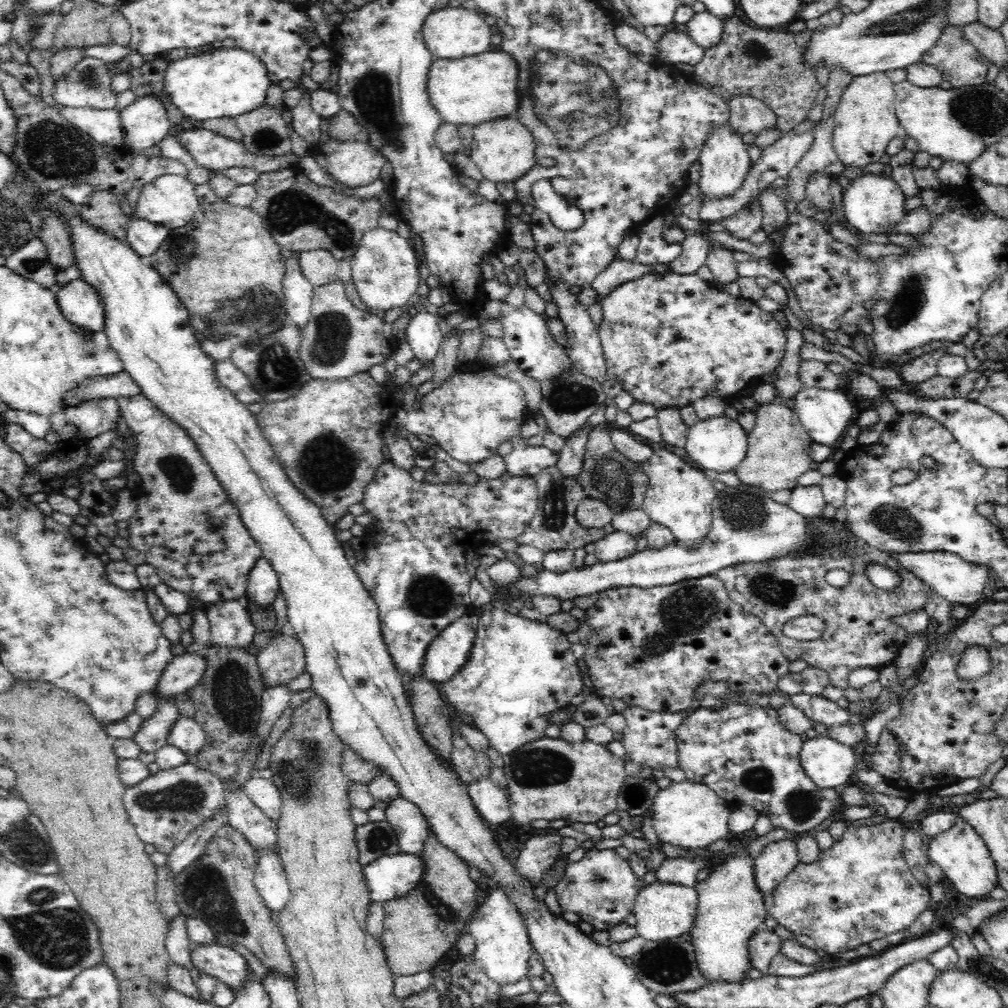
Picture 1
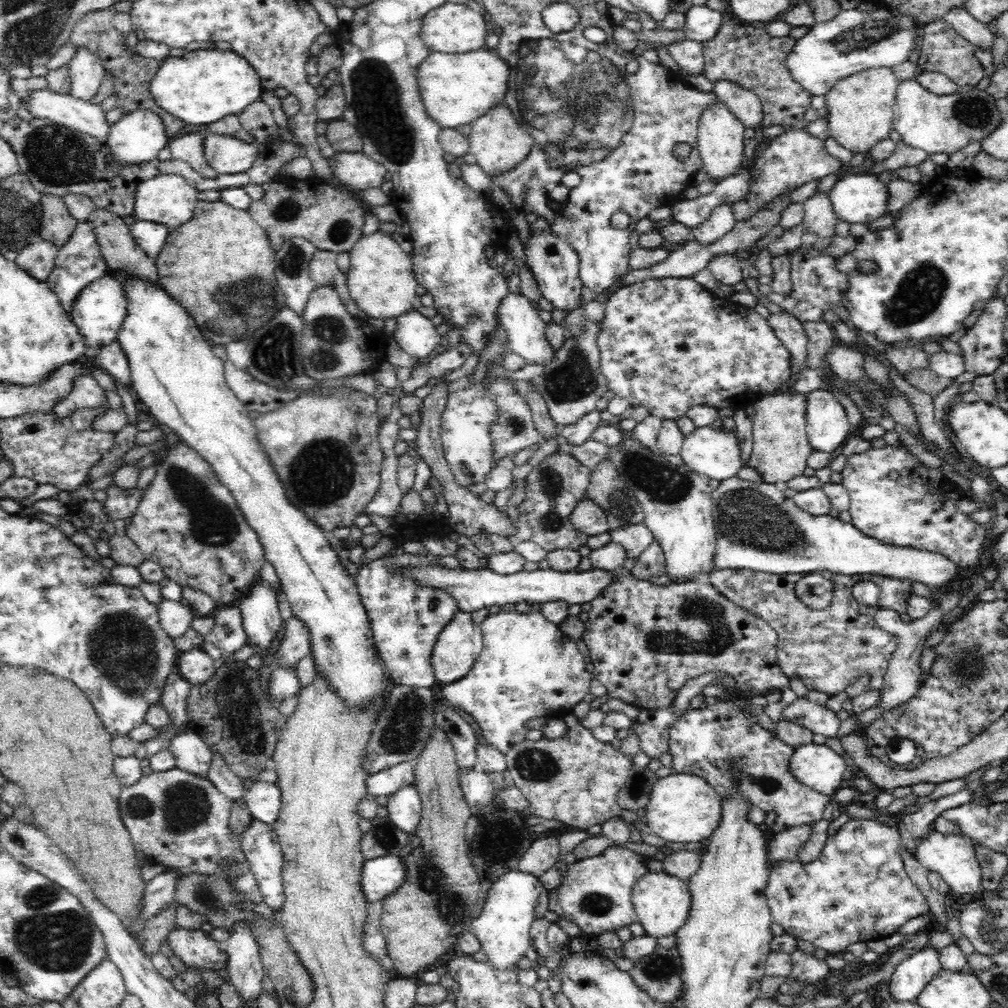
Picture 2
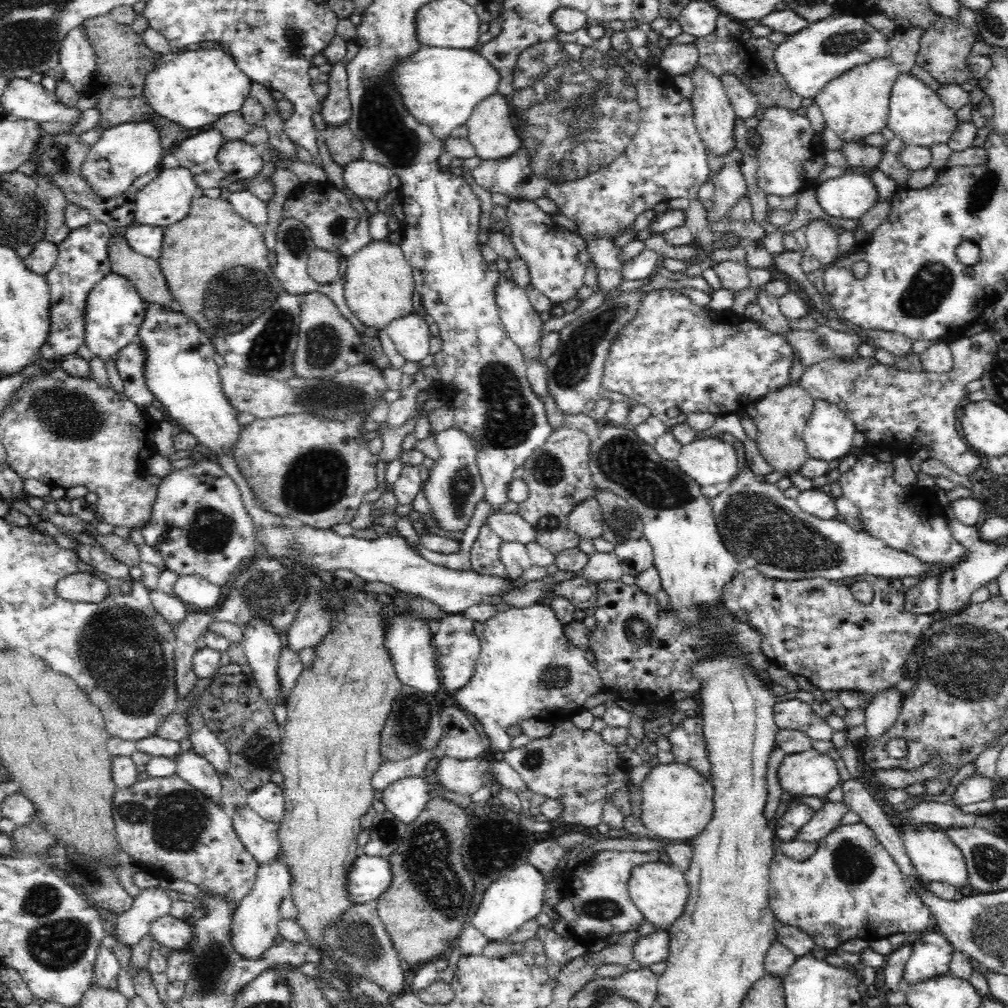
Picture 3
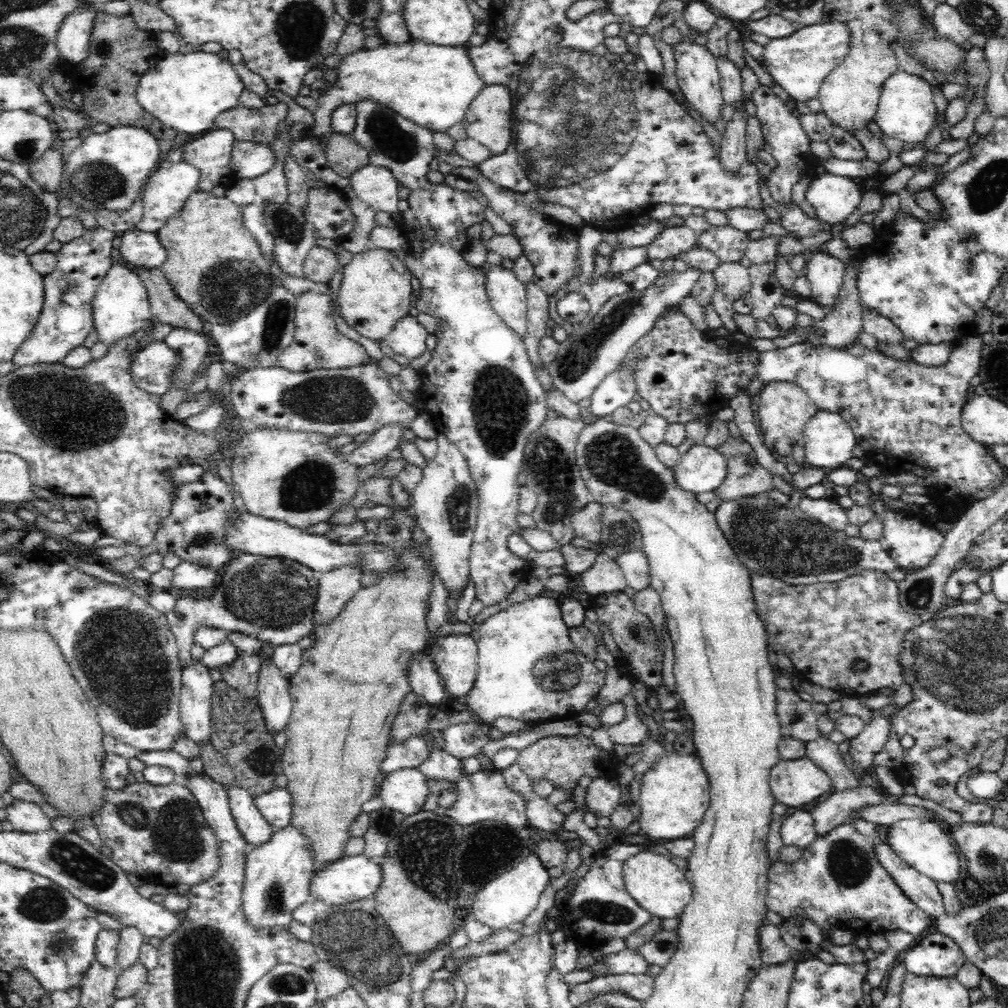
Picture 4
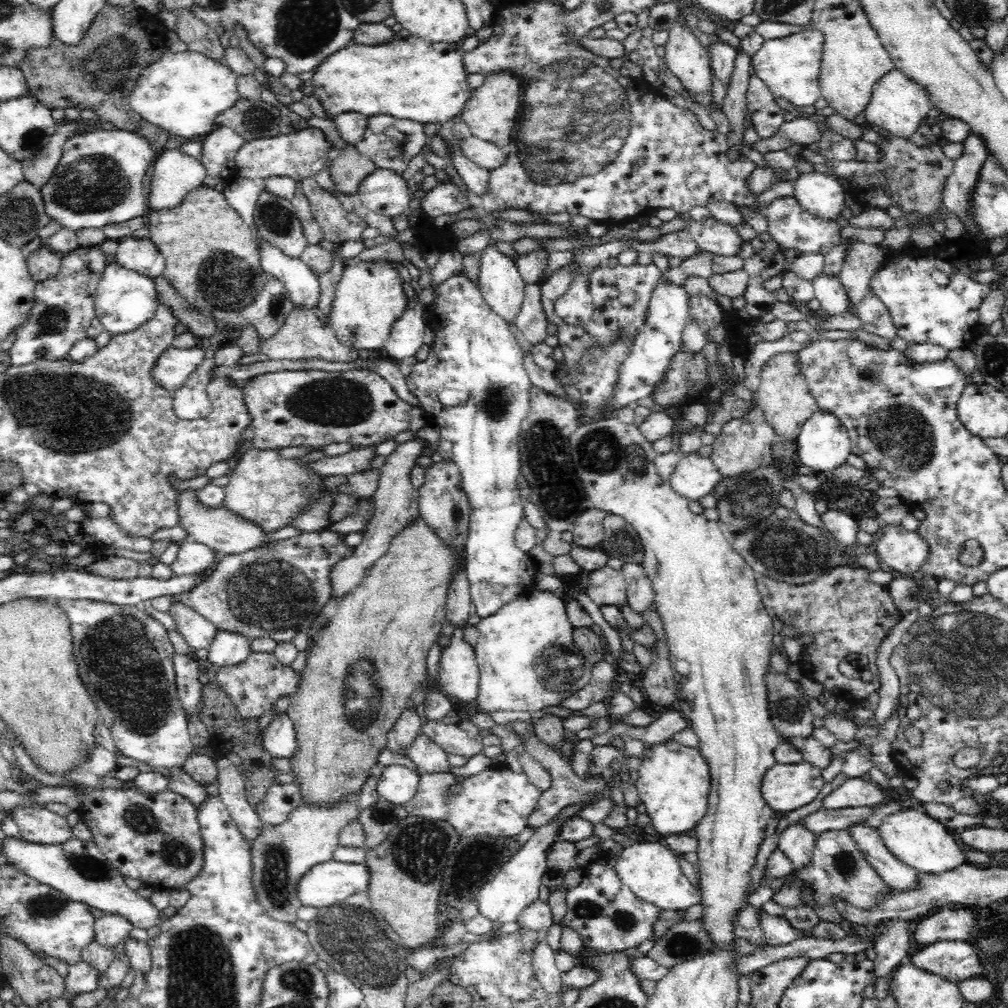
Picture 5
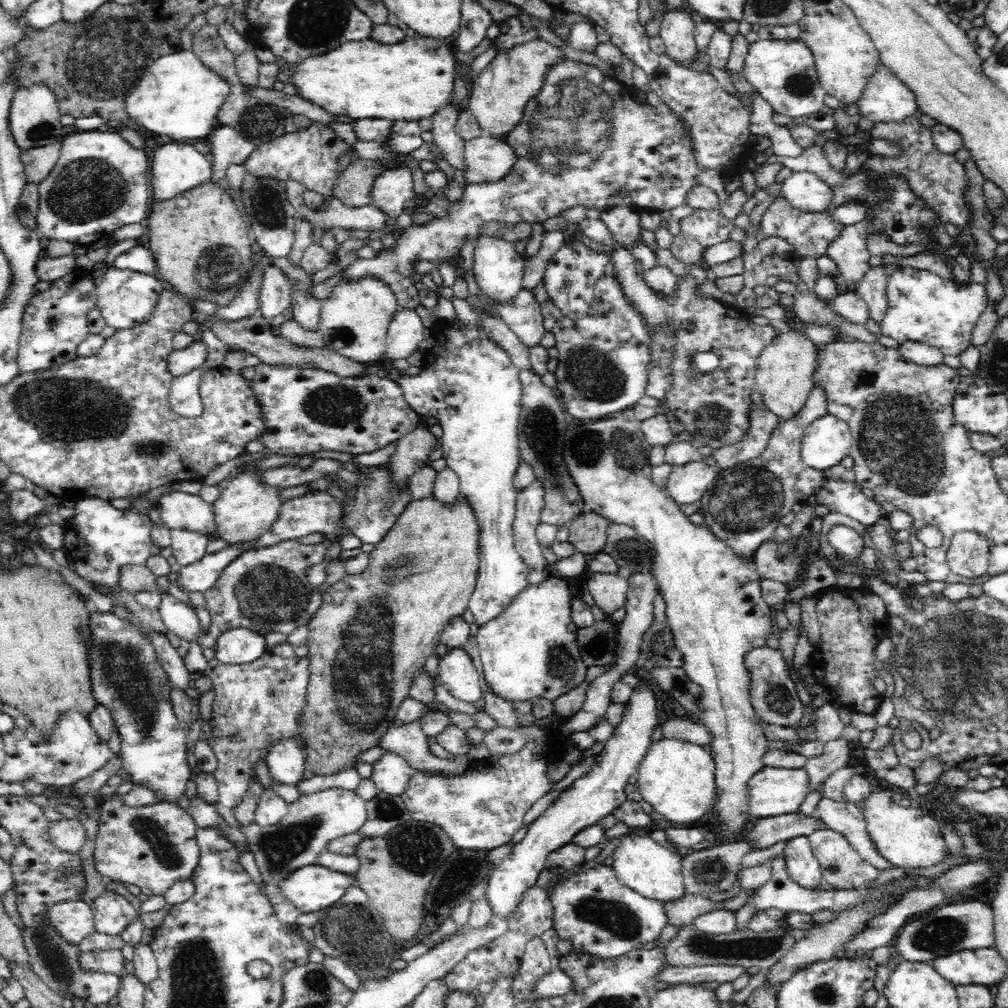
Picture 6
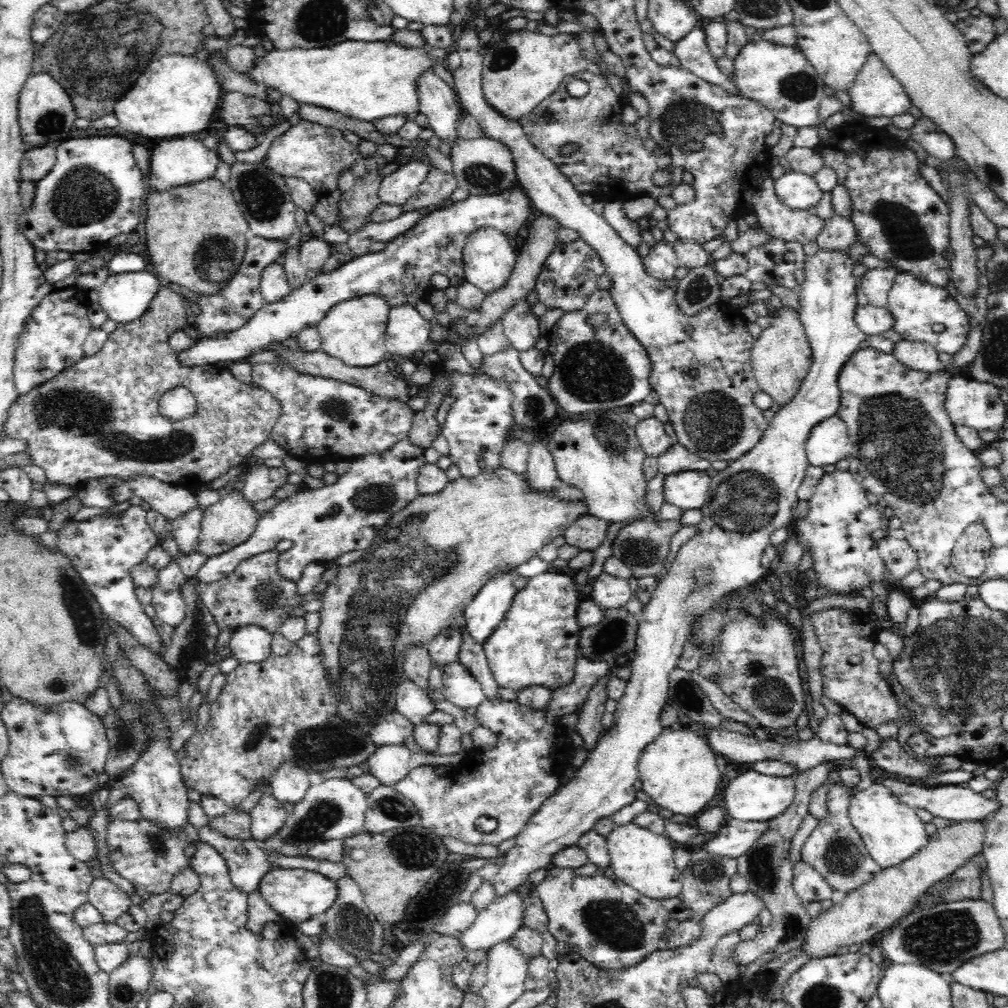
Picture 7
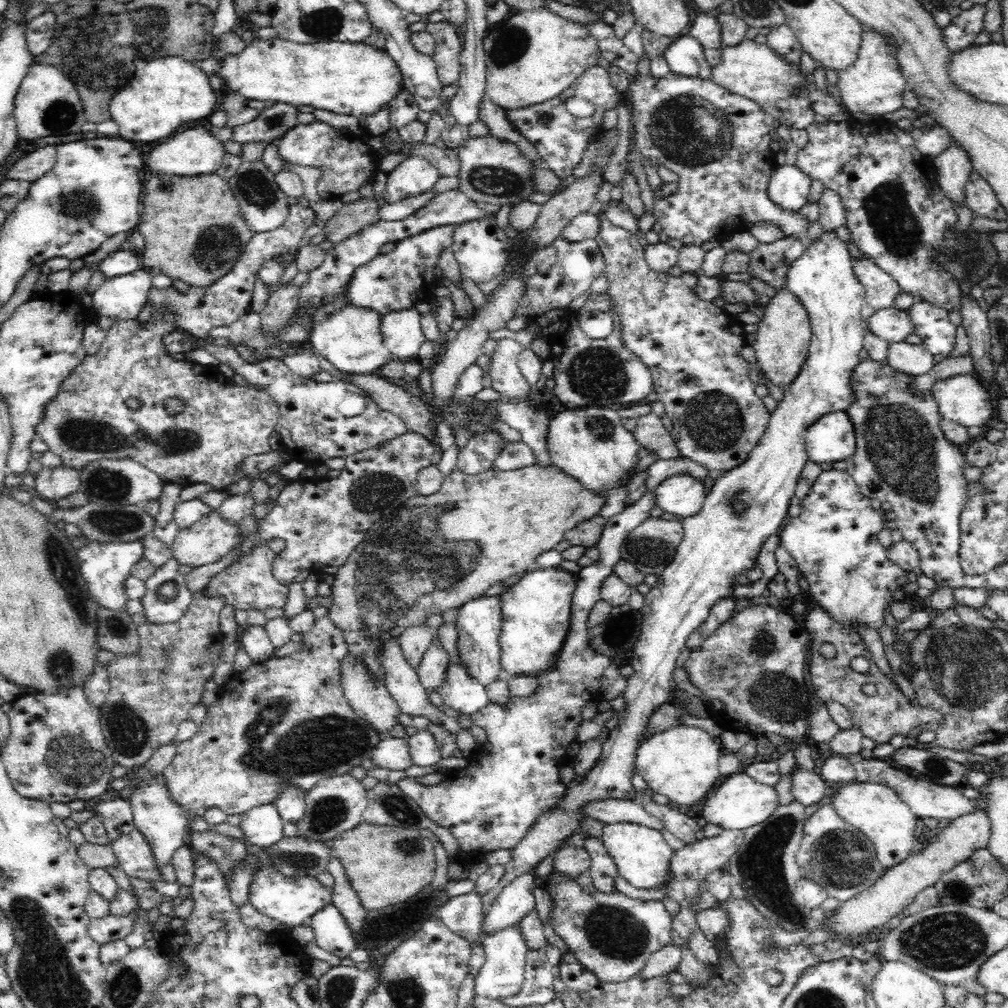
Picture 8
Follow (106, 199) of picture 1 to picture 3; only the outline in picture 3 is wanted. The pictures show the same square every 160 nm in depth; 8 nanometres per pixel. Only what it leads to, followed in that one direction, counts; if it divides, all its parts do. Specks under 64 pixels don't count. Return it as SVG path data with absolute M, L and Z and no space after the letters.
M112 229L108 241L112 273L120 274L132 282L146 303L154 302L164 309L171 309L172 297L159 261L134 252L124 236Z

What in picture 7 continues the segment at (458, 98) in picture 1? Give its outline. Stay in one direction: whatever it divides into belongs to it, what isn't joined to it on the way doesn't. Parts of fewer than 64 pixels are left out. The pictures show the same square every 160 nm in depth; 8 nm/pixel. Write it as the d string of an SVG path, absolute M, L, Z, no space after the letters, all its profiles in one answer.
M344 41L328 47L291 47L278 50L274 47L264 58L254 60L254 66L246 73L254 84L262 88L276 88L282 94L292 96L294 102L320 106L358 121L370 122L386 116L404 116L414 120L420 112L418 78L426 70L435 70L434 57L422 48L408 48L394 41Z

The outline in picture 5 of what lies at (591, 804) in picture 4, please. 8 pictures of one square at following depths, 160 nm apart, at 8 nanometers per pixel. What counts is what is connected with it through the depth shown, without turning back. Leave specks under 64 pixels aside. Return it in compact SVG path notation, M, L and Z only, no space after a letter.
M514 721L508 723L512 729L512 732L518 736L519 734L527 737L526 751L540 762L540 764L549 772L552 782L551 787L544 791L540 799L538 799L537 808L532 812L532 815L528 818L528 828L535 827L536 829L545 826L550 823L551 819L554 819L556 815L560 814L565 807L574 805L575 803L582 803L583 799L590 799L592 796L599 794L599 791L603 790L602 775L596 775L595 777L588 777L584 780L576 773L571 767L571 763L566 762L564 757L560 754L560 751L556 748L552 748L543 742L535 735L533 731L533 725L525 721Z

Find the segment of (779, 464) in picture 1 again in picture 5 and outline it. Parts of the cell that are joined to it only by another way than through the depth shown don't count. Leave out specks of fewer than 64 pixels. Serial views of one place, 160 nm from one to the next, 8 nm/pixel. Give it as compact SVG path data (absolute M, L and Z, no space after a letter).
M794 352L772 355L760 375L761 386L755 393L757 407L763 410L766 422L776 431L778 438L797 440L806 419L819 410L798 365L798 355Z

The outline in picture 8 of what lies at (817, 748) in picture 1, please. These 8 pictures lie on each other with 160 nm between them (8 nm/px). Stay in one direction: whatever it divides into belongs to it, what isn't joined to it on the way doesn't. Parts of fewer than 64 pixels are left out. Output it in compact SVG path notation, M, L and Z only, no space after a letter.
M737 772L723 778L718 788L712 790L707 798L706 806L702 810L704 818L701 823L703 824L708 820L708 823L718 824L724 830L746 830L750 826L761 824L779 808L778 791L776 791L775 787L755 781L754 778L748 776L745 772Z

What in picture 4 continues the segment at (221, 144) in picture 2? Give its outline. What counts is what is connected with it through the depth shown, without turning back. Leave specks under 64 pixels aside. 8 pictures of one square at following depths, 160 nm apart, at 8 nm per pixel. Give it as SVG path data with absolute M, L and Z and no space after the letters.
M236 141L231 150L229 168L239 178L256 178L274 166L274 150L269 144Z

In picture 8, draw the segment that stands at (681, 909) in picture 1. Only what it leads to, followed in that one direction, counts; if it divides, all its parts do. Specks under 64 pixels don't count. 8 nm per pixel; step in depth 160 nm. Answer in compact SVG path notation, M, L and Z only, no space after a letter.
M618 822L604 826L600 840L614 860L619 876L634 888L667 892L671 884L670 862L675 851L665 842L661 832L640 824Z

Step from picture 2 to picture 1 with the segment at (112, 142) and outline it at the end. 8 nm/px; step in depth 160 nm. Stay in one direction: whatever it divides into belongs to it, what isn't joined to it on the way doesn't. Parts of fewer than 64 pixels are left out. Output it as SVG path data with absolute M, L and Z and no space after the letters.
M146 95L142 98L137 98L134 102L130 103L124 110L121 110L121 124L124 129L124 139L131 152L139 153L144 148L150 148L158 144L166 135L168 130L173 128L170 123L166 107L162 101L154 95Z

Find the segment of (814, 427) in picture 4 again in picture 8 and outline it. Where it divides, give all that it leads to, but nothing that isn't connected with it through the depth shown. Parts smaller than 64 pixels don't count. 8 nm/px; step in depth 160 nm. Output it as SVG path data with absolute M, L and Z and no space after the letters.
M846 411L822 414L808 426L805 445L807 458L818 465L846 461L853 456L857 448L855 430Z

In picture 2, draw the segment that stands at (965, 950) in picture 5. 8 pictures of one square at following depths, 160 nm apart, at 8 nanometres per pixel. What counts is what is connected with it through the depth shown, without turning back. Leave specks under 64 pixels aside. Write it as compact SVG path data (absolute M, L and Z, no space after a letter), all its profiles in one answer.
M928 944L897 965L889 979L889 994L894 1001L914 1002L942 969L940 950L929 948Z

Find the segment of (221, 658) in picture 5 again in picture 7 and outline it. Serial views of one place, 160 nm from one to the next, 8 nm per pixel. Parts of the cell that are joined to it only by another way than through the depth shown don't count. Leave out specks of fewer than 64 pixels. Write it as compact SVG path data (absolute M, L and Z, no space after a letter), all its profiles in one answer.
M260 626L238 627L231 634L227 646L231 656L239 662L257 663L270 656L272 634Z

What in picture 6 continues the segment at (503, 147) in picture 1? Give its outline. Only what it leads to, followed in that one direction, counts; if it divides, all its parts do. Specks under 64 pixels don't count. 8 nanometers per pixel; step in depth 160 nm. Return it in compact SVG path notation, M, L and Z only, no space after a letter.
M540 37L496 54L470 86L467 98L470 115L478 121L486 136L504 139L525 116L526 103L536 97L541 86L547 83L545 74L548 70L566 59L559 47Z

